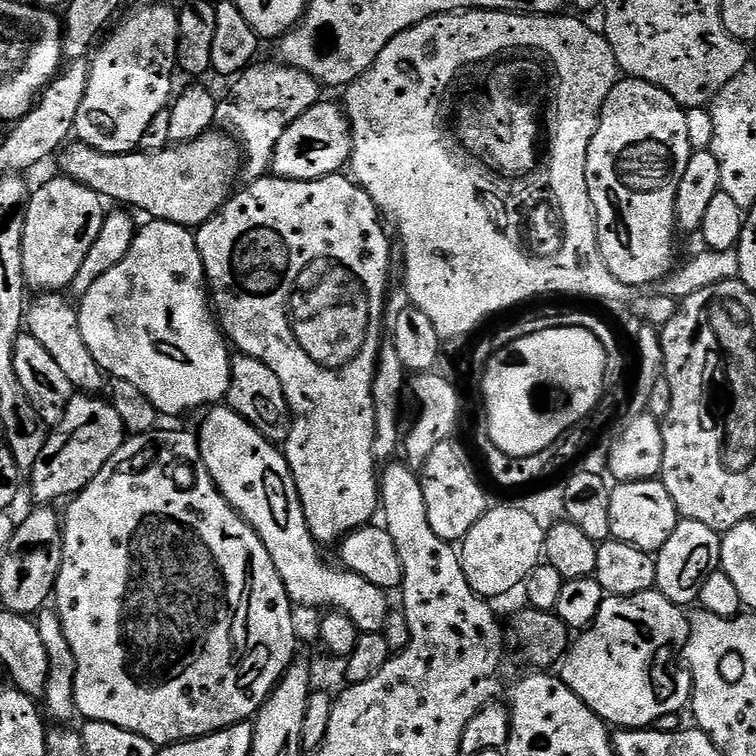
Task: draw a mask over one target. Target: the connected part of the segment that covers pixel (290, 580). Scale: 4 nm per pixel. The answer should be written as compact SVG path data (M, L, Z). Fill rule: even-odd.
M212 406L203 416L204 421L198 431L202 462L216 489L255 530L262 546L266 546L266 554L270 554L270 562L274 562L293 605L339 610L352 619L357 632L383 632L390 611L389 593L353 572L335 572L320 557L321 549L308 529L302 502L283 451L251 422L243 420L233 408Z

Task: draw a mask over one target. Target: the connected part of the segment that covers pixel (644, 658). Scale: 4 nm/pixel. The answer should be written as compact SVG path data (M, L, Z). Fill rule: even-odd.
M658 590L643 592L635 596L635 598L608 596L602 602L602 606L598 610L596 621L593 622L592 627L583 629L583 631L577 635L580 637L578 637L577 640L575 637L574 643L569 647L558 668L560 679L564 681L564 685L566 685L594 715L599 716L601 720L607 722L609 725L615 726L615 724L617 724L615 727L620 730L635 730L638 728L651 729L653 725L655 725L656 720L663 716L674 715L687 709L692 698L692 673L689 672L687 667L682 663L682 653L688 644L688 630L690 627L689 617L687 615L684 617L684 612L685 609L681 607L681 605L670 602Z

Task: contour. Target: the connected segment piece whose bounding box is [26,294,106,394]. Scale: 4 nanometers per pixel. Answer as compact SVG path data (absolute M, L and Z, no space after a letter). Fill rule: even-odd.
M40 294L36 301L29 303L26 308L26 332L27 335L38 338L42 342L46 354L54 358L55 364L62 369L62 374L73 386L84 394L100 394L106 388L105 373L100 371L98 362L94 362L94 356L82 339L80 329L80 314L75 307L72 308L63 300L60 294Z

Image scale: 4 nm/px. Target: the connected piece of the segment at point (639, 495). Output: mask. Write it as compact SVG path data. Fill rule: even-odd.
M658 478L642 482L617 483L612 488L610 494L610 530L613 540L621 540L630 546L638 546L638 550L655 554L662 546L666 546L666 538L670 538L670 534L674 534L681 519L679 510L674 506L674 498L670 498L670 490L666 490L666 486Z

